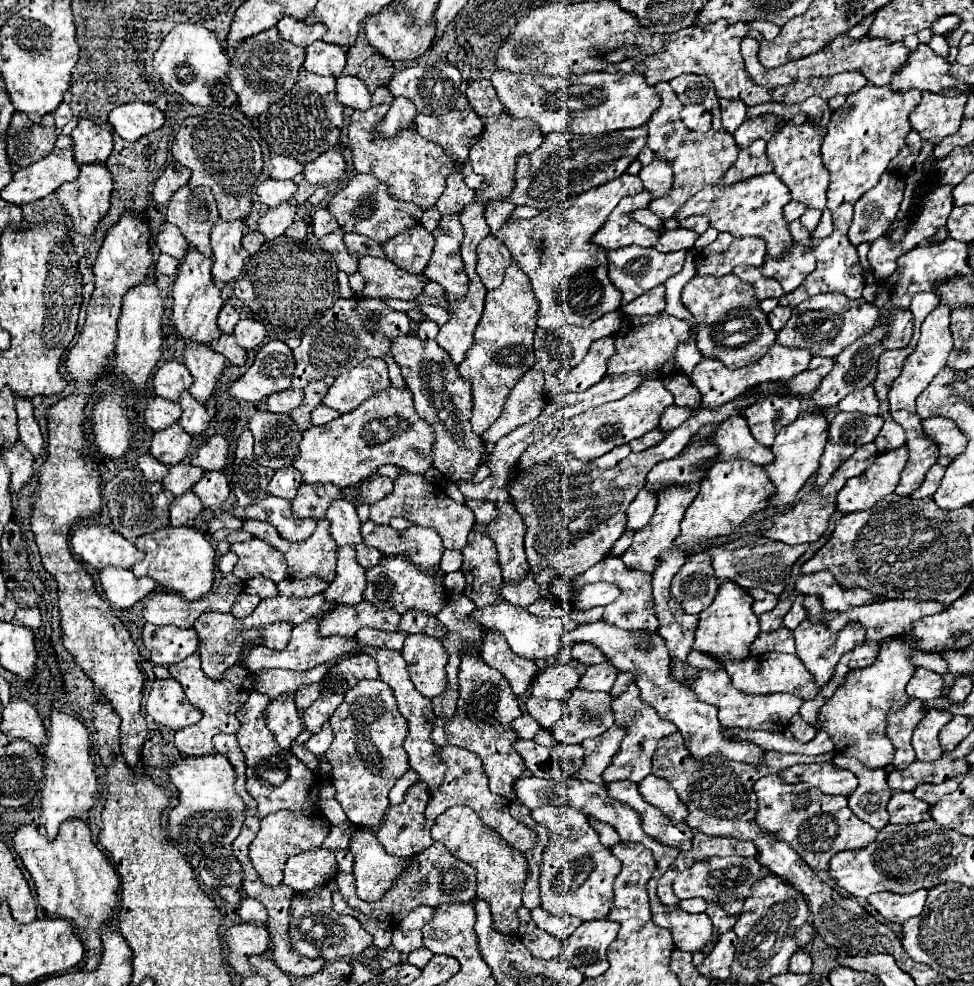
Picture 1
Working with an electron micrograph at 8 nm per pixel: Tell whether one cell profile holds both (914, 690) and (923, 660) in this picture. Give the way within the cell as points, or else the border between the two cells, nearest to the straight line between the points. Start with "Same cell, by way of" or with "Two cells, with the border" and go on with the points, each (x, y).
Two cells, with the border (917, 667), (924, 667), (928, 670), (933, 670), (934, 672), (940, 674), (940, 676), (946, 678)

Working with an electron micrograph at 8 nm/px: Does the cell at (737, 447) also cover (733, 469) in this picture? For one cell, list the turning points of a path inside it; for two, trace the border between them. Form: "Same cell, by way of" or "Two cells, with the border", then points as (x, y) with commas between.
Two cells, with the border (714, 460), (728, 461), (735, 459), (746, 459), (751, 460), (752, 462), (754, 462), (754, 464), (759, 464), (760, 466), (764, 467)

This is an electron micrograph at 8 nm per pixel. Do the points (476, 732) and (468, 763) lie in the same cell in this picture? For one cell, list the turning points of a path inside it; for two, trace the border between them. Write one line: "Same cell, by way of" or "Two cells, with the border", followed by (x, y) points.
Two cells, with the border (441, 747), (454, 745), (473, 752), (482, 761), (484, 772), (486, 772), (487, 779), (489, 780), (490, 790), (494, 794), (503, 796), (511, 801)

